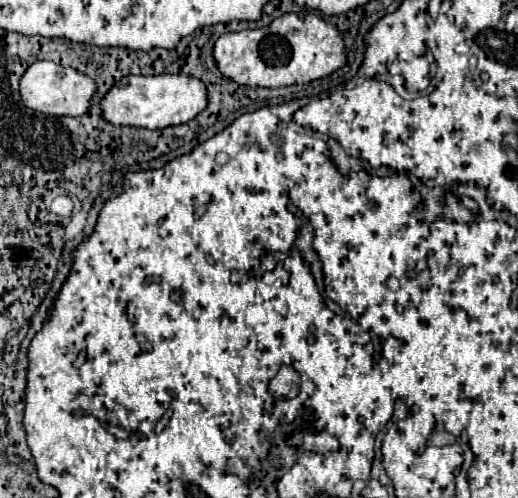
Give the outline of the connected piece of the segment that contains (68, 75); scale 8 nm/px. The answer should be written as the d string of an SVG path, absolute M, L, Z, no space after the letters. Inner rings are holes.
M35 61L27 67L25 75L19 81L19 93L21 99L27 107L45 113L45 115L69 115L69 117L77 117L77 115L85 115L89 111L89 101L95 93L95 83L91 77L71 69L71 67L61 67L53 61Z

